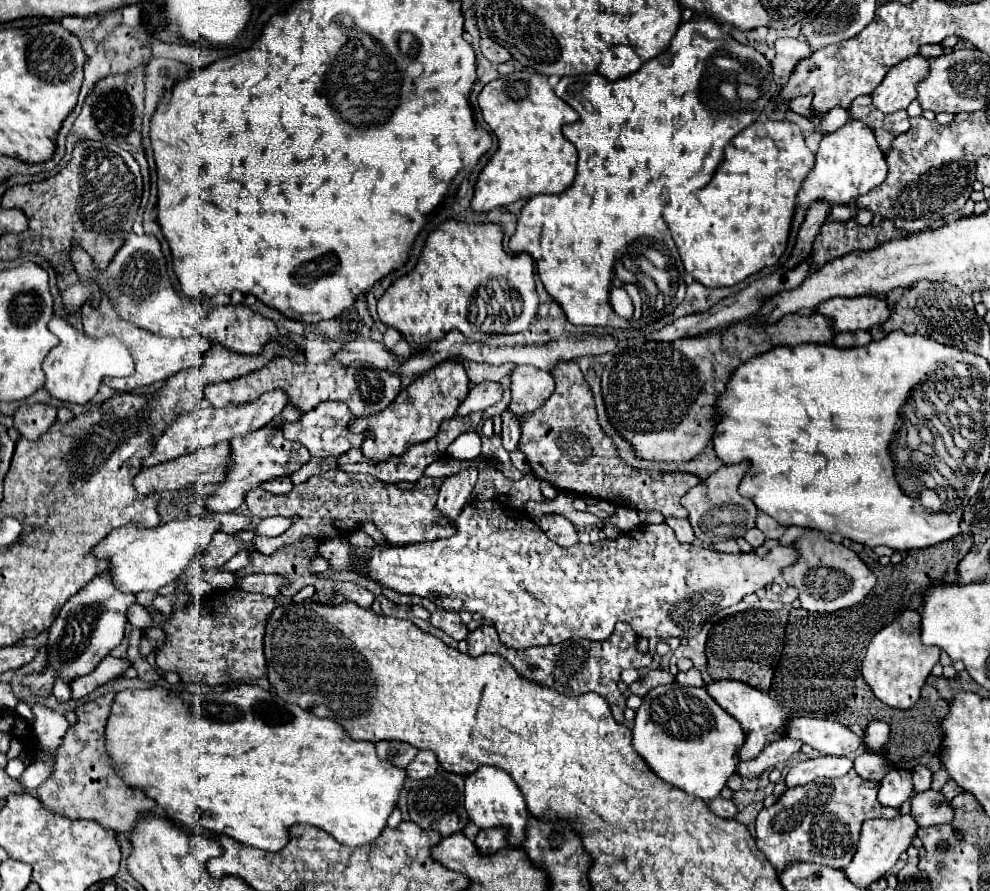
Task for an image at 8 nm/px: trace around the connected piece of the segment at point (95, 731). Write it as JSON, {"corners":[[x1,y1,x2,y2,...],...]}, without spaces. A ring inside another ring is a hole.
{"corners":[[107,692,93,702,77,706,77,722,69,726,61,746,49,754,53,772,37,788,37,798,51,814,59,814,69,820,93,820,105,830,127,832,143,814,153,812,155,802,137,788,127,788,123,780,117,780,117,774,105,756,103,732,113,698,115,694]]}

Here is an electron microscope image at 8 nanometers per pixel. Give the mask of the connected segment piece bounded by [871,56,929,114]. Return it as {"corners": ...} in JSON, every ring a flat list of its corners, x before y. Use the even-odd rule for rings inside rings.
{"corners":[[911,56,893,66,883,82,871,92,873,106,883,114,905,110,915,100,915,84,927,76,927,58]]}

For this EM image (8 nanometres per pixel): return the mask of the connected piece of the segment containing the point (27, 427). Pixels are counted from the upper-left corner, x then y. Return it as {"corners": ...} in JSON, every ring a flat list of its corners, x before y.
{"corners":[[37,402,31,406,21,406,13,418,15,418,15,428,19,430,21,436,29,440,37,440,55,422,57,408,51,404]]}

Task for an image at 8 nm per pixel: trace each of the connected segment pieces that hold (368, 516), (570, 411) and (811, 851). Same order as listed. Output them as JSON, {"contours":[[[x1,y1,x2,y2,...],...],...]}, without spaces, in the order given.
{"contours":[[[339,468,327,470,319,476,311,476,303,484,293,486,287,494,271,494,263,488,257,488,247,494,247,506,253,516,269,518,269,516,299,516,295,524,277,538,257,536,255,546,261,554,273,554,277,548,297,542,299,538,311,534,319,540,333,538,333,536,347,536,363,520,371,520,387,538,389,544,403,546,415,542,429,542,439,538,451,538,457,532,453,520,443,516,437,508,437,492,443,478,429,478,423,476,415,482,411,490,401,490,395,484,381,482,371,474,349,474]],[[563,362,553,368,551,374,557,384,555,392,537,412,525,416,521,422,523,428,519,450,525,454,533,474,539,480,545,480,565,492,589,492,595,498,611,500,615,506,627,506,633,510,657,510,663,516,687,518,687,510,679,504,679,500,701,480,695,474,639,472,623,466,615,446,597,424,593,394,579,366,575,362]],[[849,770,843,778,815,780,799,788,787,788,771,808,759,812,755,822,757,848,767,856,777,874,795,862,843,868,853,858,853,844,867,818,899,816,899,810,879,804,877,788,879,784,859,778,855,770]]]}

